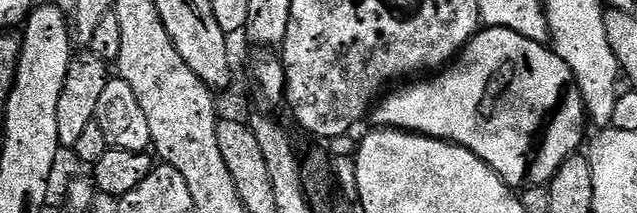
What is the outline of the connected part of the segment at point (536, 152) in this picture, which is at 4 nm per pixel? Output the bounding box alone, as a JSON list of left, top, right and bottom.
[372,26,587,188]

